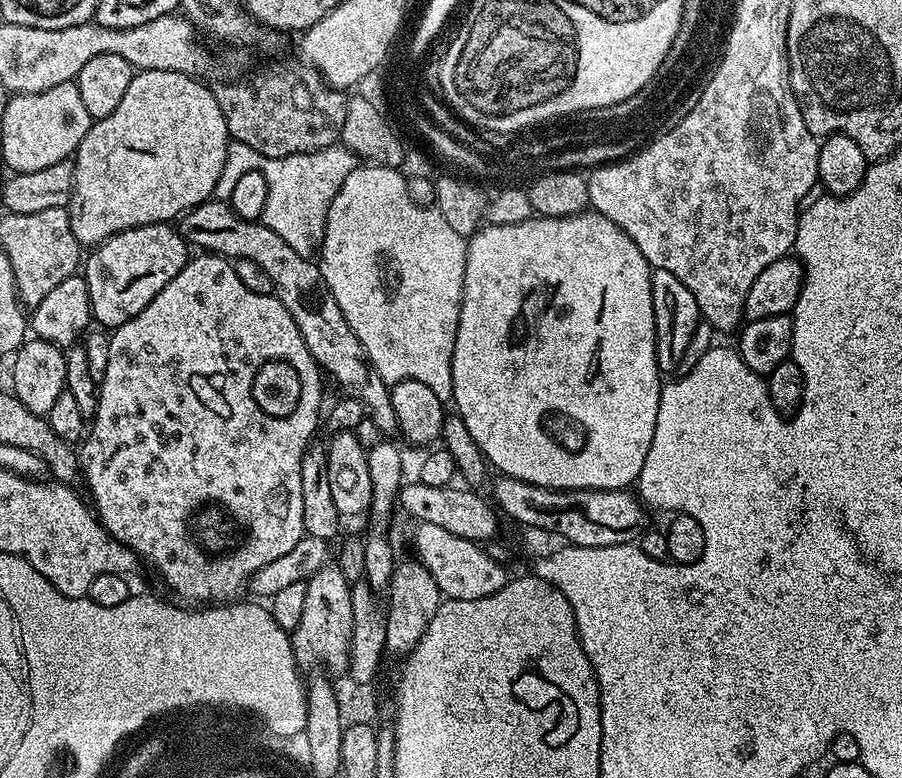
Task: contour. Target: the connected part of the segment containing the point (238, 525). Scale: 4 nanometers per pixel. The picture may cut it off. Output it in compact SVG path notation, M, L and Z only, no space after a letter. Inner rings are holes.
M196 254L189 259L186 266L182 266L182 270L178 270L178 274L174 274L174 278L170 278L170 282L166 282L166 286L162 286L162 290L158 294L154 294L154 302L150 302L150 306L146 306L134 318L130 318L122 326L118 326L109 335L110 342L110 359L106 362L106 374L98 385L98 395L96 397L96 414L91 417L90 427L87 429L86 435L78 448L78 468L82 473L82 480L88 483L88 492L92 495L91 503L94 505L94 511L103 528L110 533L119 544L125 544L129 550L136 553L141 561L149 560L154 567L160 571L160 576L181 596L183 603L188 606L224 606L229 602L235 601L240 591L249 587L253 572L262 570L262 566L266 566L266 562L274 562L274 558L282 558L282 554L287 554L294 546L298 546L298 542L305 535L302 524L302 458L304 451L307 450L313 441L312 435L316 432L316 423L321 423L322 408L320 412L320 379L322 373L320 367L314 362L314 358L310 354L310 350L306 350L306 342L302 342L302 334L298 330L298 326L294 322L294 318L290 318L290 310L286 310L286 306L282 306L282 302L274 294L254 294L254 290L249 290L242 283L242 278L238 278L236 273L236 265L233 261L215 254ZM288 372L292 375L292 380L296 383L296 397L292 400L292 380L288 377ZM292 400L292 409L285 416L275 416L272 412L267 412L262 405L268 404L288 404Z

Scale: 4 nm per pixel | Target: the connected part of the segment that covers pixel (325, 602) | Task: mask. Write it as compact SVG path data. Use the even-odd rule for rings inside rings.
M336 564L324 565L322 570L316 571L306 582L305 607L301 621L290 634L296 665L303 671L316 668L312 670L345 673L348 670L354 626L351 585L351 581L346 579Z

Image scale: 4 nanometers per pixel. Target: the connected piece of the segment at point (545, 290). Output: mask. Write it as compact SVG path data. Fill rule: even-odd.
M585 210L573 216L542 216L526 222L514 222L513 224L488 224L481 227L476 235L467 241L468 253L466 254L466 274L464 275L464 289L462 290L462 302L458 314L458 330L454 338L454 354L452 355L452 399L456 404L455 415L466 422L466 430L470 430L474 442L482 450L484 459L499 475L518 478L522 482L530 482L534 486L543 488L557 488L558 490L614 490L615 488L627 489L635 485L636 479L640 477L642 466L646 462L646 453L650 451L650 442L654 438L654 426L658 422L658 402L660 401L660 389L662 387L662 373L656 361L656 327L654 326L654 298L652 297L652 265L642 258L642 250L634 246L634 238L626 234L610 218L595 210Z

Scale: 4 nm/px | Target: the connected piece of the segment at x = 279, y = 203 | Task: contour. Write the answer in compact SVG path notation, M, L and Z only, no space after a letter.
M232 140L226 150L226 166L222 166L218 186L214 186L212 195L215 199L227 202L235 184L238 182L238 178L242 178L242 174L261 172L266 178L266 206L264 207L262 223L270 230L274 230L274 234L278 234L278 238L283 238L297 254L312 258L319 253L321 246L324 245L324 231L326 230L330 206L334 202L346 174L353 172L356 167L358 167L357 155L350 149L345 148L340 142L317 152L294 154L286 158L266 158L259 156L254 150L250 150L250 146L246 146L246 142Z

